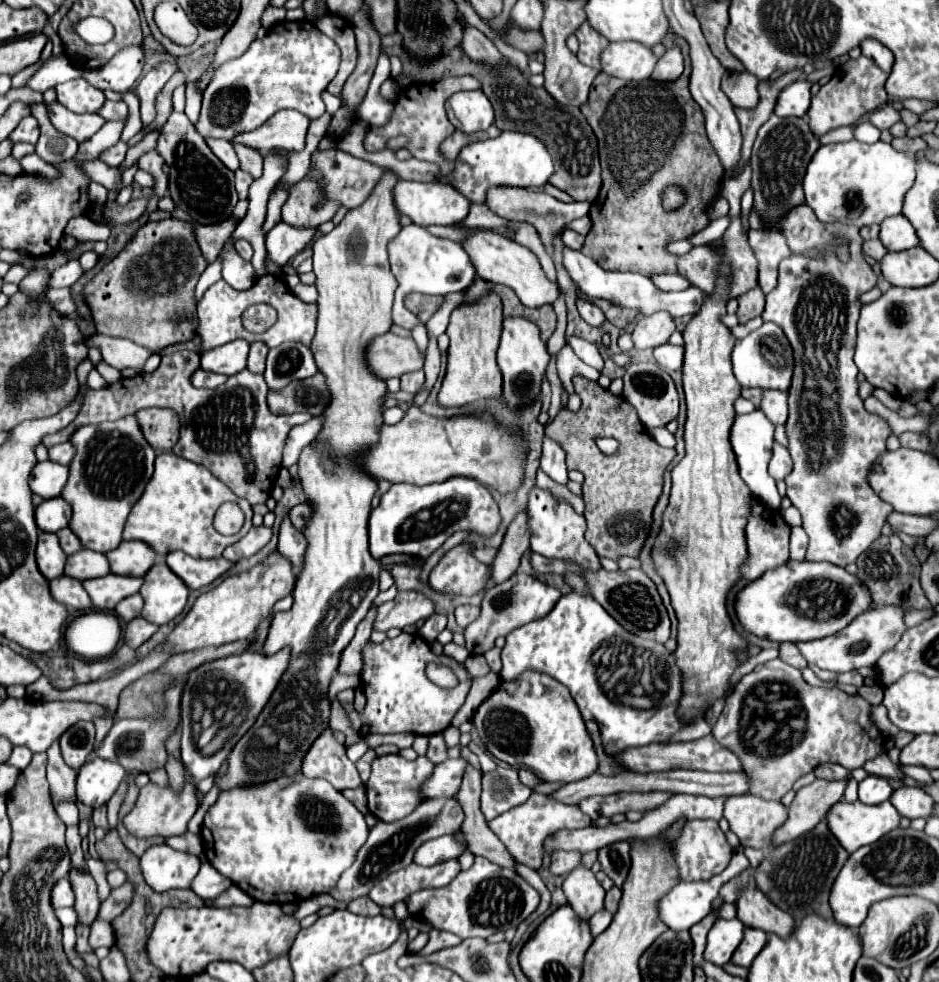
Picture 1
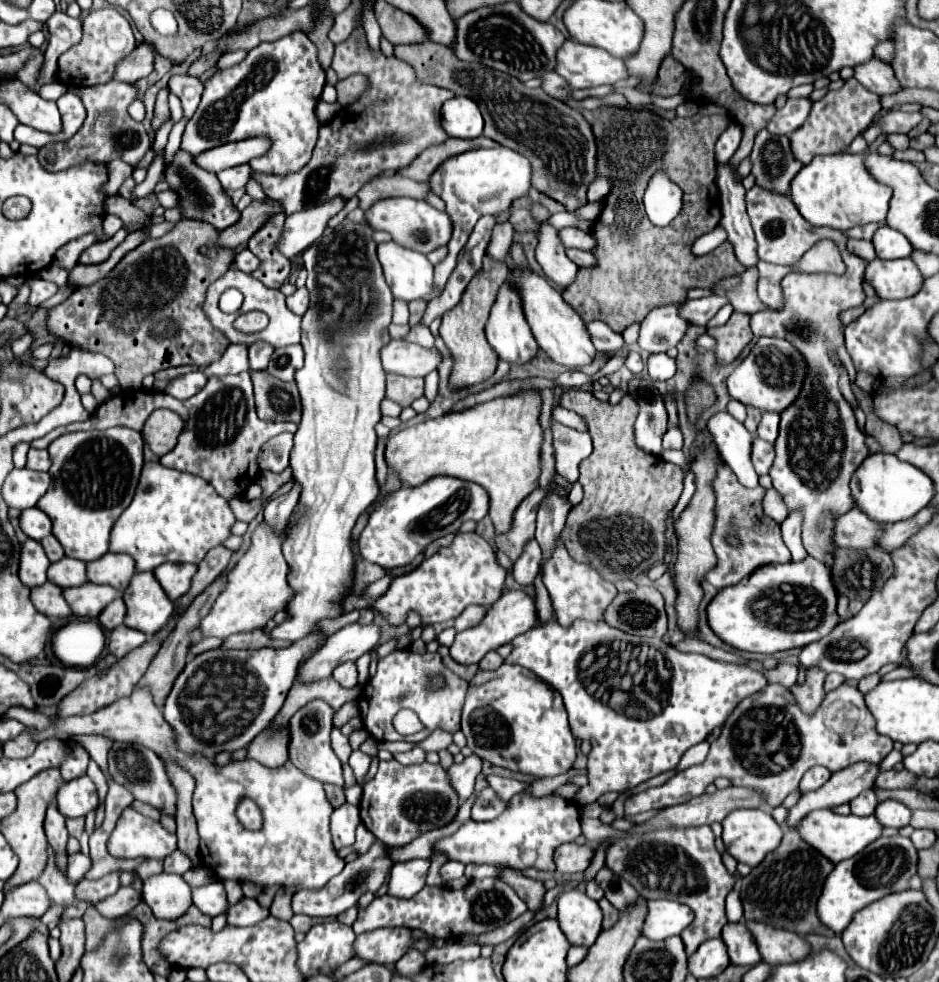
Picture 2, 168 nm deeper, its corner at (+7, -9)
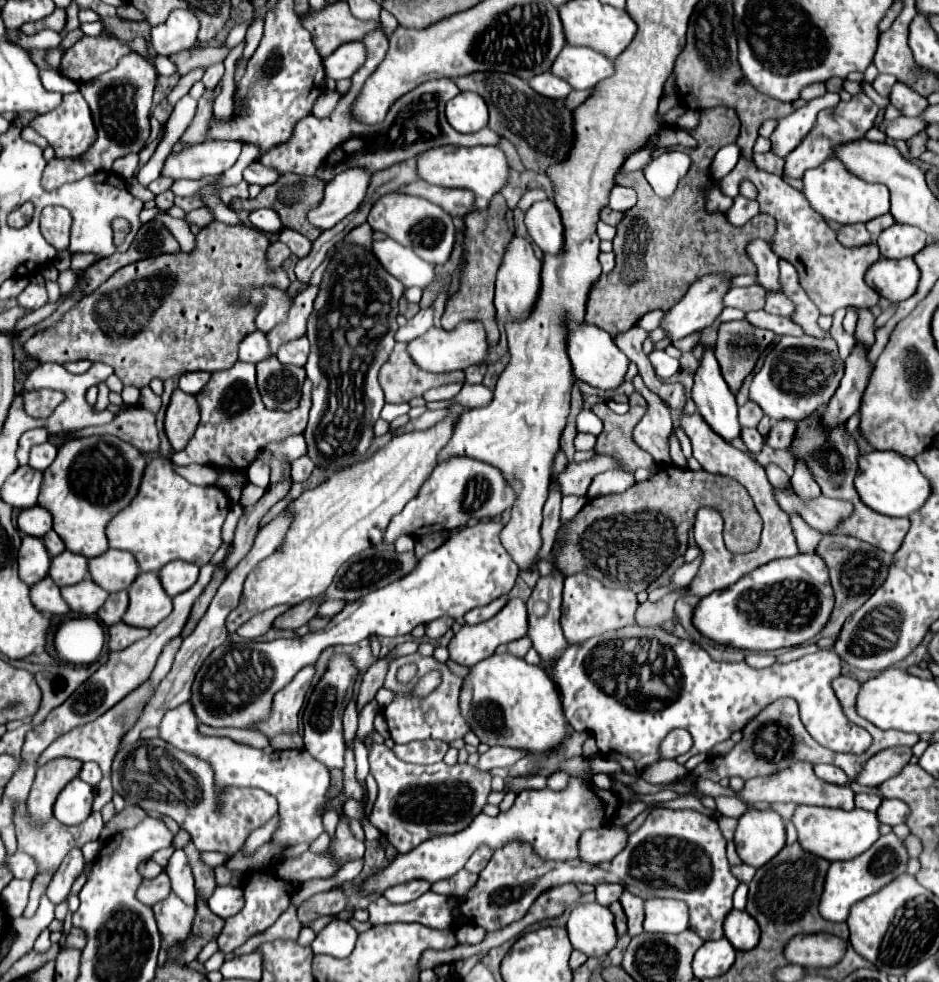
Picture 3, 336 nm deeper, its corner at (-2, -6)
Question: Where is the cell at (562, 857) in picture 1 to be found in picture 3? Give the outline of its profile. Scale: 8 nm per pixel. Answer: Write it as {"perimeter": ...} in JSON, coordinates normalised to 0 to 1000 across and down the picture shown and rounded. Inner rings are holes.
{"perimeter":[[[649,839],[638,845],[625,845],[617,853],[617,874],[625,880],[640,880],[657,872],[668,857],[668,849],[663,843]]]}

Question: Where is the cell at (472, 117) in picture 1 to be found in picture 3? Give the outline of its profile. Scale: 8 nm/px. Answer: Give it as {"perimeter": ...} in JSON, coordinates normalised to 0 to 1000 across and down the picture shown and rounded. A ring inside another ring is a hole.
{"perimeter":[[[489,94],[476,106],[476,124],[487,134],[508,134],[519,128],[521,116],[517,102],[506,94]]]}

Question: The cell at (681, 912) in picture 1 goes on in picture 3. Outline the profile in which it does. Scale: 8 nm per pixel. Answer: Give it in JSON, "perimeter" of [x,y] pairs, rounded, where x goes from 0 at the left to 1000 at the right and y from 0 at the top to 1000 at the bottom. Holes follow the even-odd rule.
{"perimeter":[[[693,914],[687,919],[685,945],[700,951],[725,951],[734,945],[734,925],[729,919]]]}

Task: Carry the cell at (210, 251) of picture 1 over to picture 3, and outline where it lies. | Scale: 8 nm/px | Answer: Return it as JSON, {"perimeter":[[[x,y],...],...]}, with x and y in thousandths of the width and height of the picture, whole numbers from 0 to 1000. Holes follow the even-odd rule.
{"perimeter":[[[304,177],[304,181],[297,181],[293,187],[282,189],[273,202],[266,204],[249,202],[243,210],[249,215],[266,216],[277,212],[289,212],[297,218],[299,228],[304,232],[312,232],[312,234],[325,238],[329,244],[335,244],[342,238],[342,234],[333,234],[333,230],[329,230],[329,226],[325,226],[325,214],[329,214],[329,210],[338,210],[344,191],[346,191],[346,185],[338,185],[338,181],[316,181],[316,177]]]}

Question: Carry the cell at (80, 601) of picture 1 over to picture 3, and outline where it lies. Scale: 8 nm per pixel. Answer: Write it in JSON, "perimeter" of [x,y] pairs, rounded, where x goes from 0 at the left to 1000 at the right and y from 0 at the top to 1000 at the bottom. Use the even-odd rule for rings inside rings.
{"perimeter":[[[48,587],[44,593],[33,597],[33,611],[37,619],[44,623],[59,625],[59,627],[73,625],[73,617],[67,613],[63,597],[52,587]]]}

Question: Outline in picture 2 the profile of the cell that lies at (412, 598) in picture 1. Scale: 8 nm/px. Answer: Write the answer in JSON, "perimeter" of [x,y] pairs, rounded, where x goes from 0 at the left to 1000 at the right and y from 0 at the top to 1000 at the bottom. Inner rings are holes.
{"perimeter":[[[368,636],[360,645],[351,647],[349,653],[317,681],[317,693],[319,696],[332,696],[345,689],[354,687],[354,681],[358,677],[364,677],[366,673],[379,673],[383,667],[392,665],[396,657],[400,657],[405,651],[405,641],[396,636]]]}

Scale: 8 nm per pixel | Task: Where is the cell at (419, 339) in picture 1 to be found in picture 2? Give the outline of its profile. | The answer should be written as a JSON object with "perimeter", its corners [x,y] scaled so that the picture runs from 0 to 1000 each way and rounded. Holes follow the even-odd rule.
{"perimeter":[[[420,307],[420,329],[424,331],[435,329],[435,309],[432,307]]]}

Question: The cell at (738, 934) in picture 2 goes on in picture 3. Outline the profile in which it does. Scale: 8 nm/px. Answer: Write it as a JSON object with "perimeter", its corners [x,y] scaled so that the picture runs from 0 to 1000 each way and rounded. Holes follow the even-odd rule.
{"perimeter":[[[783,927],[776,935],[772,935],[772,955],[785,967],[802,967],[808,961],[810,947],[796,929]]]}

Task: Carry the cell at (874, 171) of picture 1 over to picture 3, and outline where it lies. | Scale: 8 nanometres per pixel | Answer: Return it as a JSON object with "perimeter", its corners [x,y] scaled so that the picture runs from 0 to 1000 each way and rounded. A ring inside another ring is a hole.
{"perimeter":[[[889,159],[883,161],[879,167],[857,175],[855,198],[868,216],[872,216],[879,224],[887,224],[894,228],[925,226],[925,224],[947,216],[947,193],[945,193],[945,189],[925,187],[925,185],[913,181]]]}

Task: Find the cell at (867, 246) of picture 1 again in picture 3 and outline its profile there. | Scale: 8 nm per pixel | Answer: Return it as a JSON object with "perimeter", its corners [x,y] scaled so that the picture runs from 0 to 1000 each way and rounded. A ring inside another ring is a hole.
{"perimeter":[[[913,228],[913,230],[898,230],[891,236],[891,242],[898,251],[921,251],[928,248],[928,238],[921,234],[921,228]]]}

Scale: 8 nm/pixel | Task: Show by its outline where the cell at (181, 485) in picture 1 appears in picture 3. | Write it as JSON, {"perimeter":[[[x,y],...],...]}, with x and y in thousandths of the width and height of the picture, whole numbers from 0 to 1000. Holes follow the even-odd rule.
{"perimeter":[[[163,466],[152,483],[146,507],[116,532],[114,548],[118,548],[116,556],[125,560],[137,560],[152,582],[169,582],[178,572],[182,570],[199,570],[203,574],[216,576],[220,574],[231,558],[235,556],[235,536],[240,532],[240,525],[246,517],[244,505],[233,495],[208,495],[201,493],[197,487],[193,487],[180,470],[171,466]]]}

